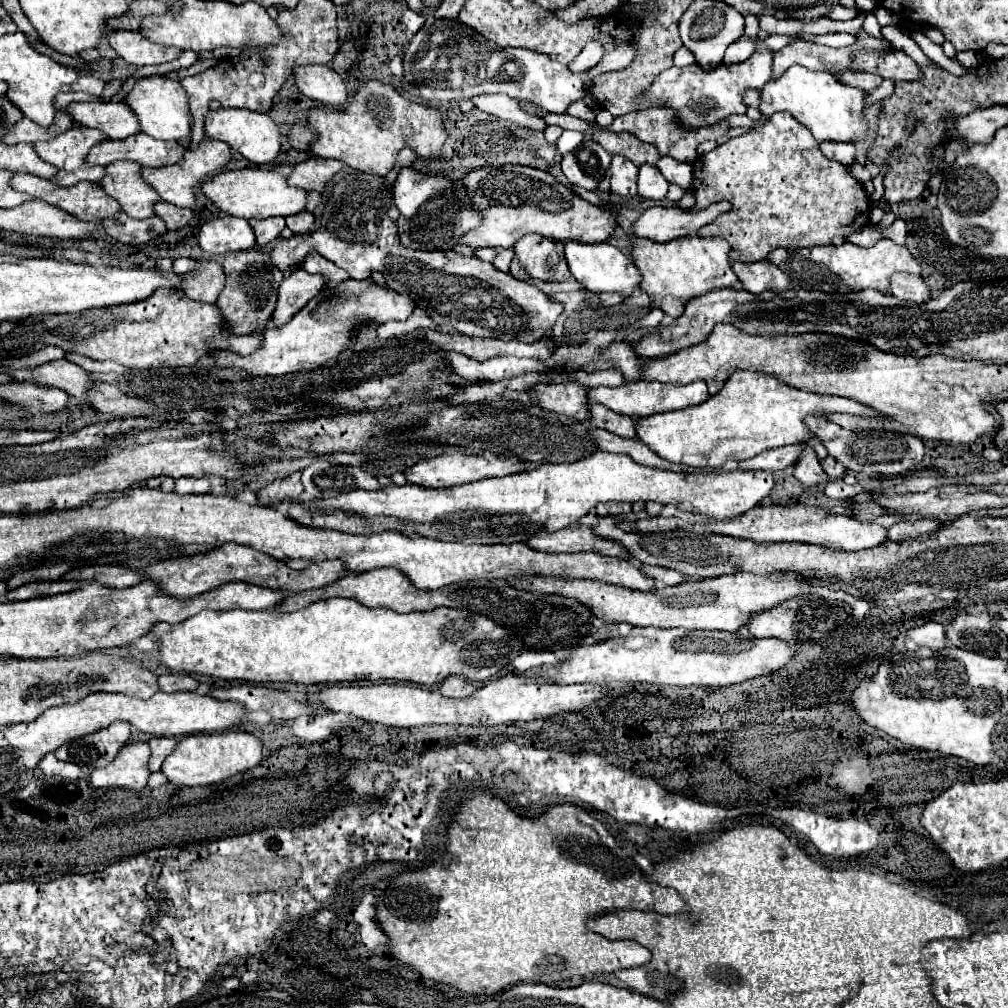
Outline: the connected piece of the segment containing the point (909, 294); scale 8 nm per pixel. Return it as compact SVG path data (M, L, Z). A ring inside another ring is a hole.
M895 273L891 277L891 293L897 299L913 303L927 303L931 299L929 285L919 275L909 275L909 273Z

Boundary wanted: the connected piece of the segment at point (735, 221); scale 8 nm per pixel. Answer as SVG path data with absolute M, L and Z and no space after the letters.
M775 113L761 131L733 137L711 153L697 157L693 161L693 193L697 199L695 211L703 211L719 201L729 201L733 205L731 211L721 213L715 221L703 225L697 235L723 237L735 251L743 251L743 263L763 261L777 247L795 249L831 245L833 237L847 239L851 233L863 229L871 215L871 197L865 187L847 171L847 167L827 159L815 137L811 137L811 131L805 125L799 125L799 121L793 121L789 113Z

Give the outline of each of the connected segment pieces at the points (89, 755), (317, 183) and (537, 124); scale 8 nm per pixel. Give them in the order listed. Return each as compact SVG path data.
M115 721L107 729L101 729L97 733L79 737L63 745L59 751L55 751L55 755L59 755L61 761L69 761L79 767L83 765L105 767L127 745L129 737L131 737L131 725Z
M309 157L307 161L299 163L295 171L287 177L289 185L301 187L305 191L317 191L323 193L327 183L345 169L347 165L343 161L335 159L323 159L323 157Z
M483 95L483 97L473 99L473 103L481 111L495 115L499 119L513 121L519 127L529 127L529 129L535 129L535 131L543 131L547 127L547 123L543 121L541 115L527 113L523 103L519 103L517 99L511 99L507 95Z

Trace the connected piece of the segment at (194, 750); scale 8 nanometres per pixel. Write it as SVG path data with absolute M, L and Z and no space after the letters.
M223 731L213 735L189 735L177 743L177 749L163 761L161 773L169 779L169 783L179 787L195 787L195 785L211 785L225 781L237 773L249 771L259 765L263 759L261 741L247 731Z

